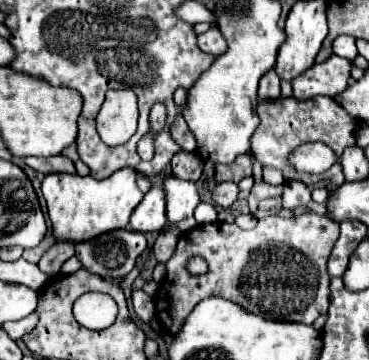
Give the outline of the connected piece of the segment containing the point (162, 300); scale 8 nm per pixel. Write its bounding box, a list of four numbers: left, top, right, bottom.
[157,213,339,335]

